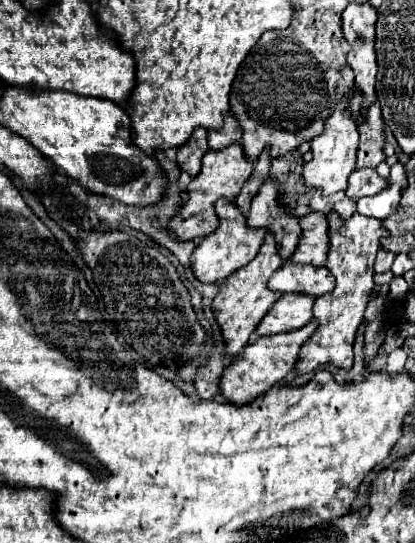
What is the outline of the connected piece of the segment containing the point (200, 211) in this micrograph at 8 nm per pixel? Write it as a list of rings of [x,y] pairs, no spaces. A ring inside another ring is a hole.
[[[232,143],[230,147],[226,147],[222,151],[210,149],[204,155],[202,171],[188,185],[190,199],[182,205],[182,209],[174,215],[174,221],[170,223],[170,235],[180,241],[186,241],[186,239],[202,239],[202,237],[206,237],[206,233],[212,233],[218,227],[218,215],[216,215],[214,203],[220,197],[234,199],[240,193],[242,185],[248,181],[252,171],[254,171],[254,161],[246,157],[240,143]]]

